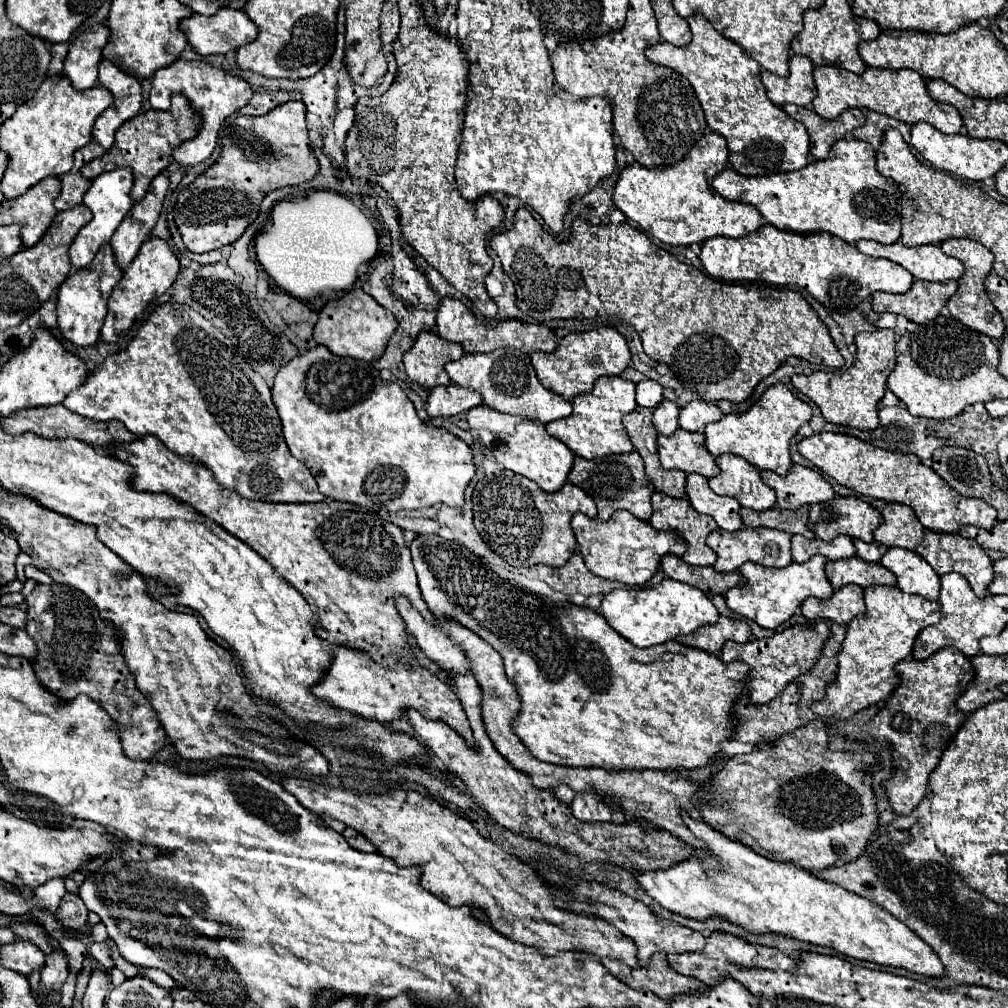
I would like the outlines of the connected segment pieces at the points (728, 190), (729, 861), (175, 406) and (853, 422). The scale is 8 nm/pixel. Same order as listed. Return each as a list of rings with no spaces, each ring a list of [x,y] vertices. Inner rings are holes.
[[[839,140],[831,146],[827,160],[809,162],[795,172],[769,176],[743,176],[725,168],[713,178],[715,192],[725,200],[753,204],[769,224],[791,232],[829,232],[855,244],[859,240],[877,240],[893,244],[899,240],[897,196],[899,188],[875,168],[875,150],[863,140]]]
[[[685,816],[685,824],[709,846],[713,856],[695,850],[695,856],[685,860],[685,864],[635,876],[645,892],[669,912],[693,920],[725,918],[749,934],[775,932],[801,942],[833,948],[855,960],[905,968],[927,978],[945,976],[945,968],[933,948],[879,904],[863,900],[837,884],[819,880],[791,862],[763,858],[751,852],[751,848],[721,836],[721,832],[715,832],[701,820]]]
[[[165,302],[157,306],[129,346],[117,354],[107,356],[101,366],[89,374],[85,384],[67,394],[63,406],[95,422],[119,420],[135,436],[155,434],[171,452],[179,456],[193,456],[197,462],[213,470],[215,480],[223,488],[239,492],[243,498],[261,502],[325,500],[325,496],[317,490],[311,472],[291,456],[285,444],[281,420],[271,400],[271,388],[247,364],[247,360],[235,350],[231,340],[225,338],[219,328],[185,304]],[[201,392],[215,392],[215,416]]]
[[[893,330],[859,332],[855,336],[855,346],[857,346],[855,364],[849,370],[835,370],[835,372],[819,370],[813,372],[811,376],[795,374],[791,376],[791,382],[801,394],[811,398],[819,406],[827,422],[847,424],[859,430],[873,430],[879,424],[877,402],[883,398],[887,390],[889,372],[895,368],[895,332]]]

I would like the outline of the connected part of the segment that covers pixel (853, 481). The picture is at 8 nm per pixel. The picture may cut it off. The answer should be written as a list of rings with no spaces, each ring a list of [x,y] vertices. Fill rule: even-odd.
[[[819,432],[809,438],[803,438],[797,448],[801,456],[805,456],[837,484],[863,496],[879,498],[885,502],[903,502],[911,506],[921,524],[925,528],[933,528],[933,532],[953,534],[959,530],[959,526],[965,524],[991,528],[997,522],[997,512],[989,504],[957,494],[941,476],[937,476],[931,468],[923,466],[921,460],[917,460],[917,456],[913,454],[895,454],[879,450],[869,442],[861,442],[859,438],[853,438],[849,434],[835,432]]]

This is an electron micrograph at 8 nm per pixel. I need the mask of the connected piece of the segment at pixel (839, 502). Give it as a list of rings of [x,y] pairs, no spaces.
[[[857,496],[833,498],[809,506],[809,528],[821,540],[833,540],[839,534],[873,542],[875,528],[883,522],[881,512]]]

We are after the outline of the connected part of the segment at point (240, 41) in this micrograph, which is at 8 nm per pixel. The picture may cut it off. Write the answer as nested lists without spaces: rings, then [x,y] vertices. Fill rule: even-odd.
[[[221,8],[215,16],[193,14],[181,22],[189,44],[201,54],[227,54],[257,38],[259,28],[243,10]]]

